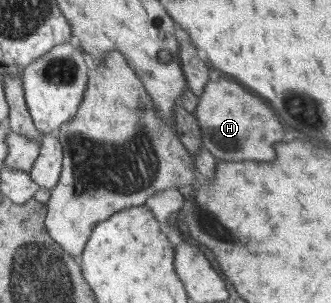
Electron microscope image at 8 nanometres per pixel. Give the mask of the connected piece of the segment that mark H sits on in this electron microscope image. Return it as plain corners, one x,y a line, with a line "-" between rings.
214,80
206,84
194,114
199,128
204,130
204,144
222,160
274,160
276,140
282,138
282,126
276,120
276,110
269,102
250,94
242,84

